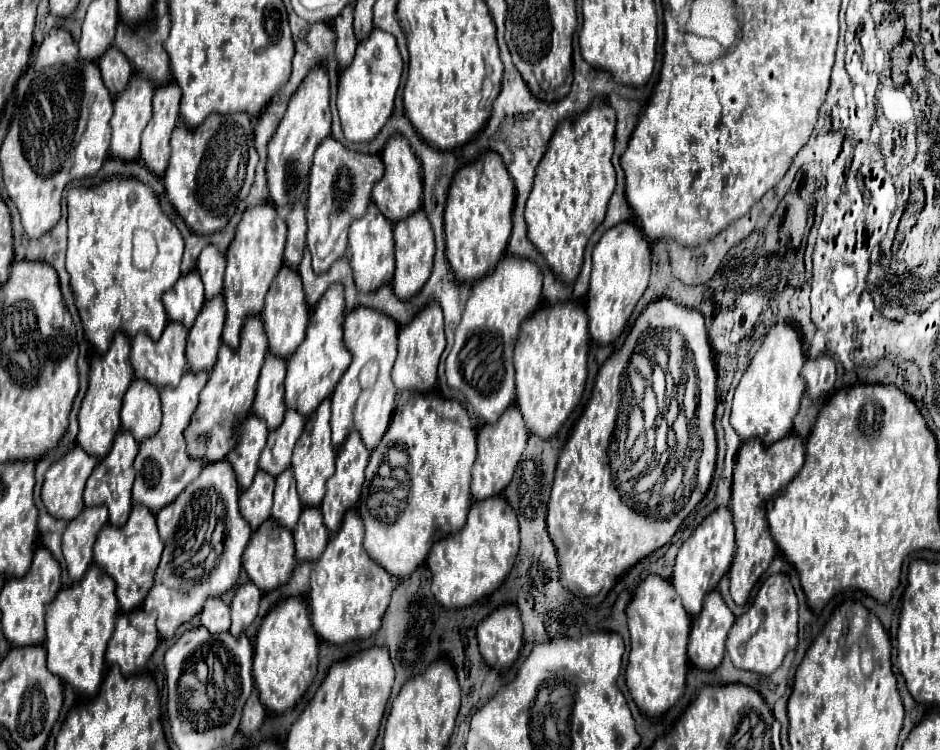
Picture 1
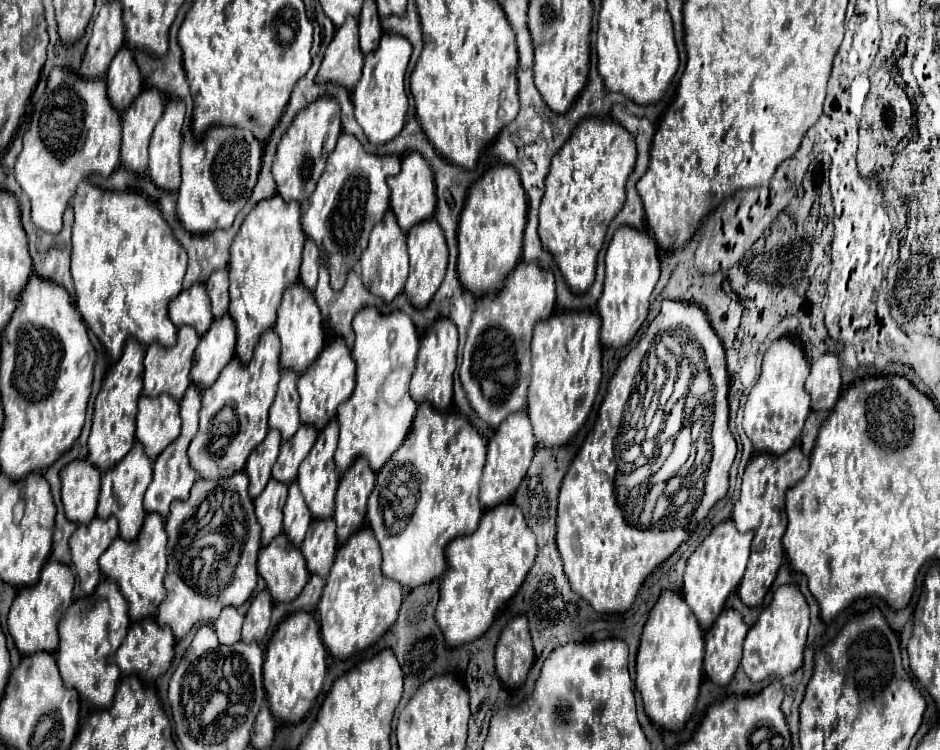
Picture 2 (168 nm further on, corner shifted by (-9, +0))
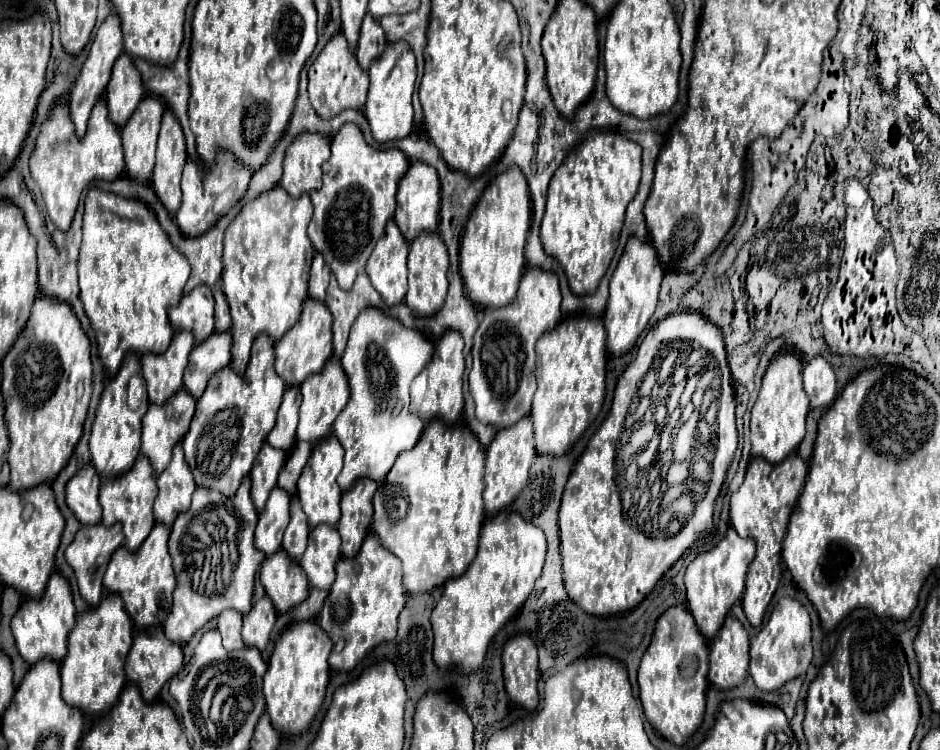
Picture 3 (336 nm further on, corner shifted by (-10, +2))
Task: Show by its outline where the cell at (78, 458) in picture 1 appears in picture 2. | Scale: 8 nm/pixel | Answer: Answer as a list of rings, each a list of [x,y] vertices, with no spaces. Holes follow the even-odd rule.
[[[74,460],[60,472],[62,504],[68,520],[84,524],[96,516],[100,472],[88,460]]]

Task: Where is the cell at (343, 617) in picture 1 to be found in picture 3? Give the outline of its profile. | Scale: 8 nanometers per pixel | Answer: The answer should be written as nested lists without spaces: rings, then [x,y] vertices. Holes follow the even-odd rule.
[[[369,534],[353,560],[339,560],[337,578],[329,590],[329,600],[321,610],[319,626],[329,634],[333,652],[329,658],[331,670],[351,672],[357,662],[381,642],[393,640],[397,634],[397,616],[405,606],[407,592],[401,584],[401,560],[381,546],[375,534]]]

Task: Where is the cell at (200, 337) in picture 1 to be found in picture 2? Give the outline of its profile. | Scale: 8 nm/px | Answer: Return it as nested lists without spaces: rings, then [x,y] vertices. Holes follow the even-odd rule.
[[[228,314],[216,318],[208,332],[200,338],[192,364],[192,382],[202,390],[216,382],[220,370],[234,356],[236,326]]]

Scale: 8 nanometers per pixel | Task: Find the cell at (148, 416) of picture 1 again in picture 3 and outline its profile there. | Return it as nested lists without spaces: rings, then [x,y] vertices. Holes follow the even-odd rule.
[[[181,390],[181,392],[177,392],[177,396],[173,396],[173,400],[169,400],[169,404],[161,404],[161,406],[151,404],[147,414],[143,416],[143,434],[141,434],[143,448],[141,448],[141,454],[151,460],[151,468],[153,468],[155,476],[159,476],[167,468],[167,464],[171,460],[173,446],[177,442],[181,442],[181,438],[189,430],[189,422],[193,418],[193,412],[195,412],[195,398],[189,396],[189,392]]]

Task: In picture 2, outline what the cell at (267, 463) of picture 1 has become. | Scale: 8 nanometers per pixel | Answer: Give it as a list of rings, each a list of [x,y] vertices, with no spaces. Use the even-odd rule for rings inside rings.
[[[300,424],[298,432],[280,446],[278,460],[276,460],[274,468],[272,468],[272,478],[280,480],[284,484],[294,482],[300,462],[308,456],[310,448],[316,442],[316,434],[318,434],[318,430],[314,426]]]

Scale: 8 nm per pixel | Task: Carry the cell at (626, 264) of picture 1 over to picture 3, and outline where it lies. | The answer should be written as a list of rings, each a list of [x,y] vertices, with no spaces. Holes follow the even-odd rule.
[[[635,236],[629,238],[625,252],[611,276],[609,302],[607,302],[607,310],[603,314],[603,324],[607,330],[607,350],[613,356],[623,356],[635,346],[639,334],[645,330],[649,318],[655,312],[663,276],[665,276],[665,272],[657,260],[655,248],[649,242],[643,242]]]

